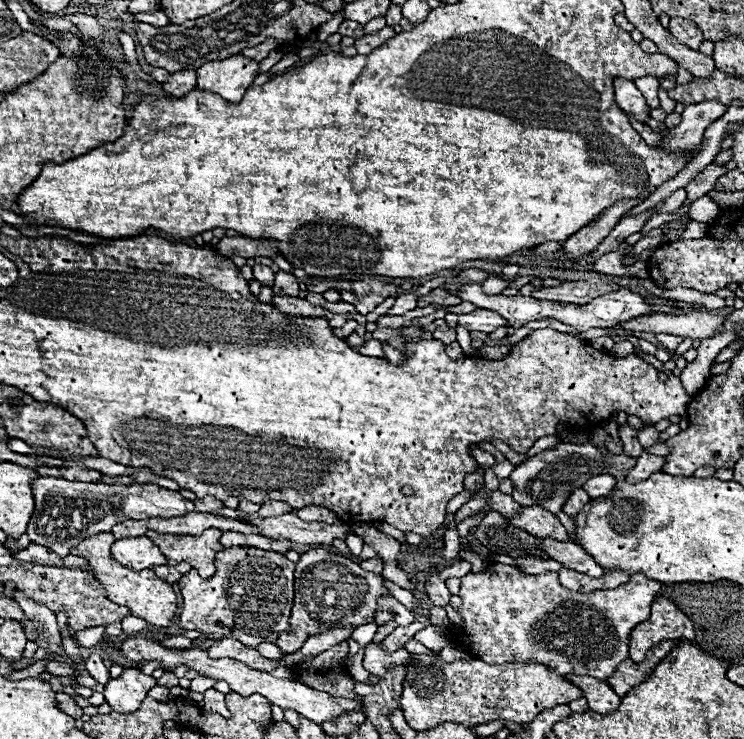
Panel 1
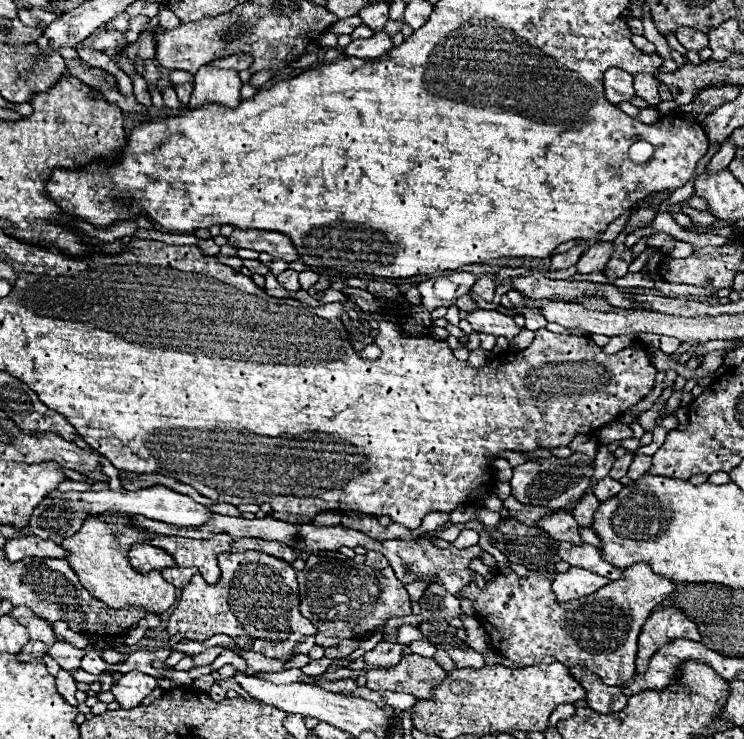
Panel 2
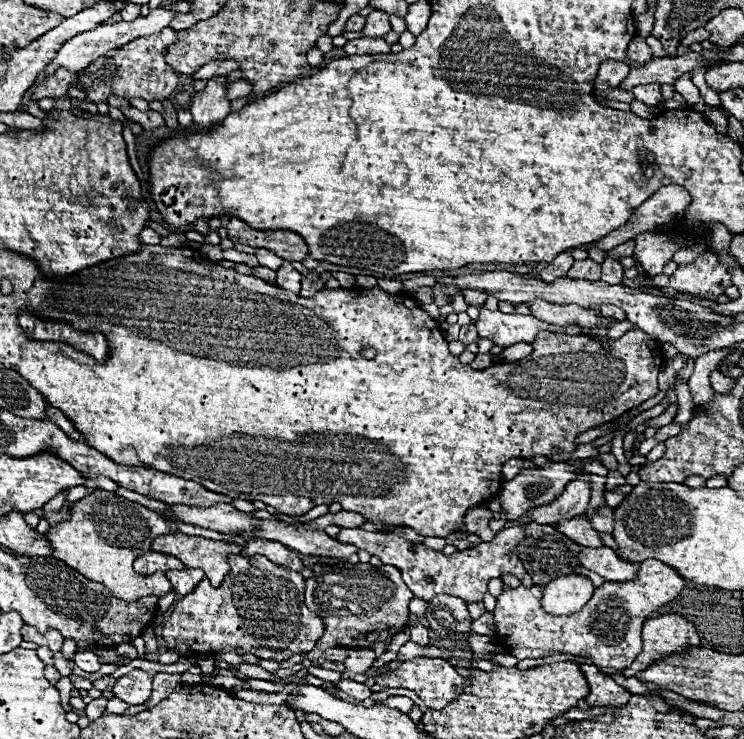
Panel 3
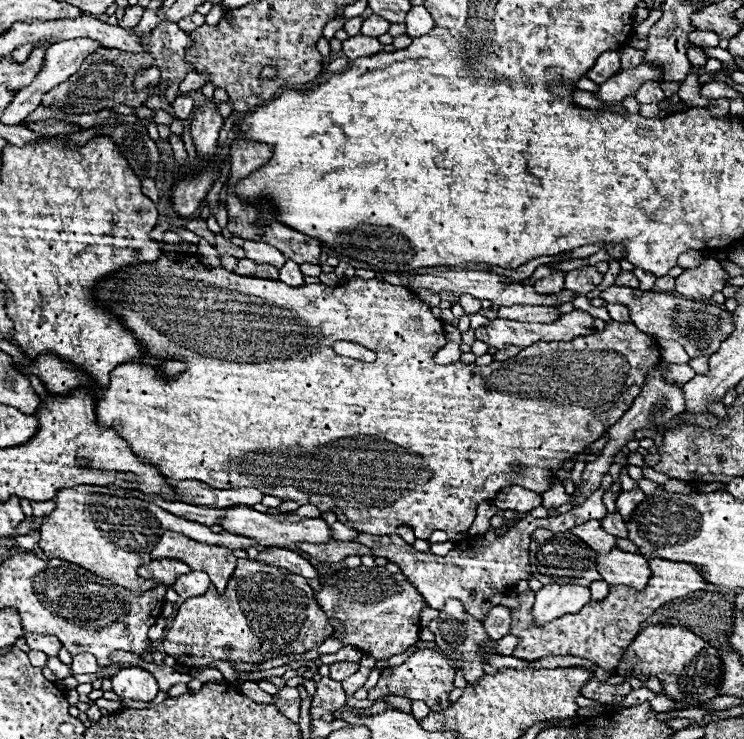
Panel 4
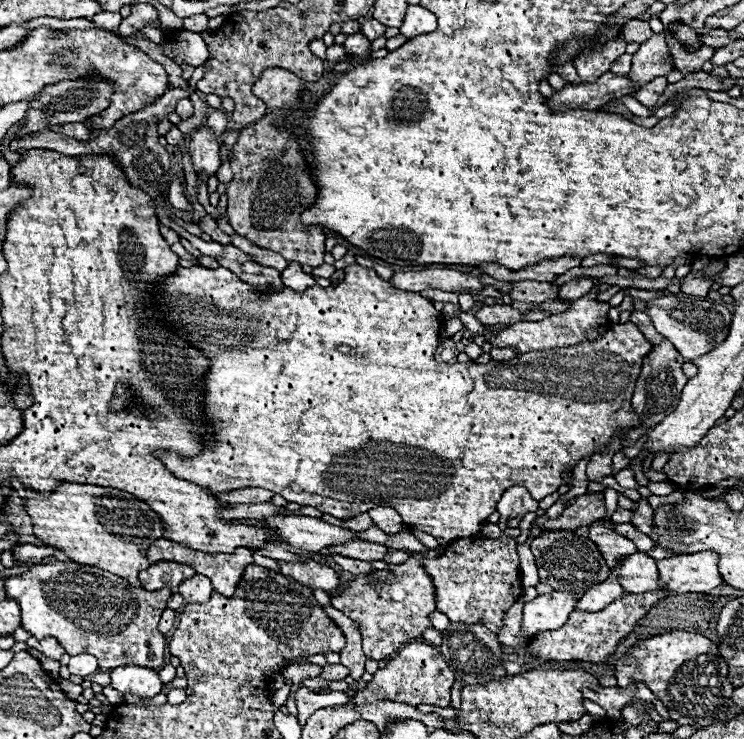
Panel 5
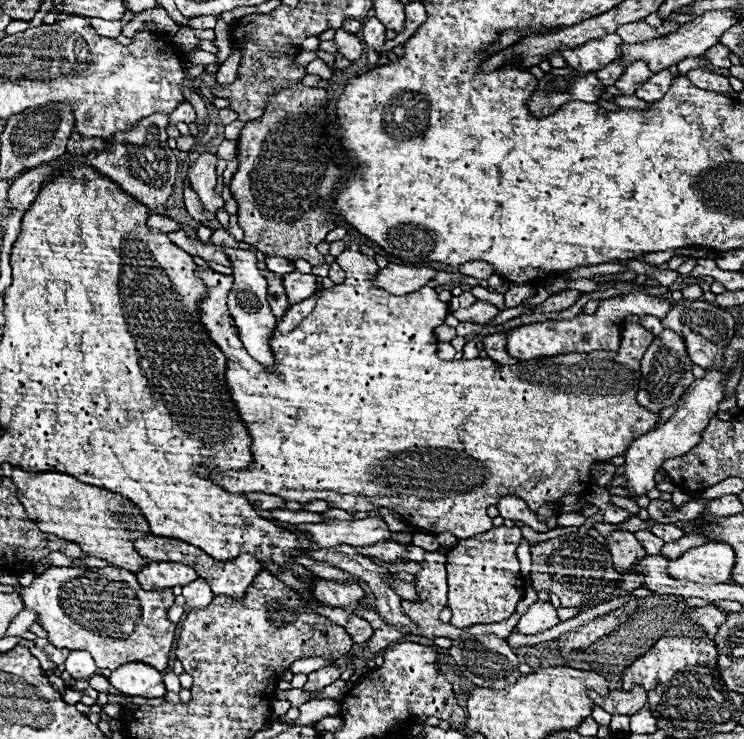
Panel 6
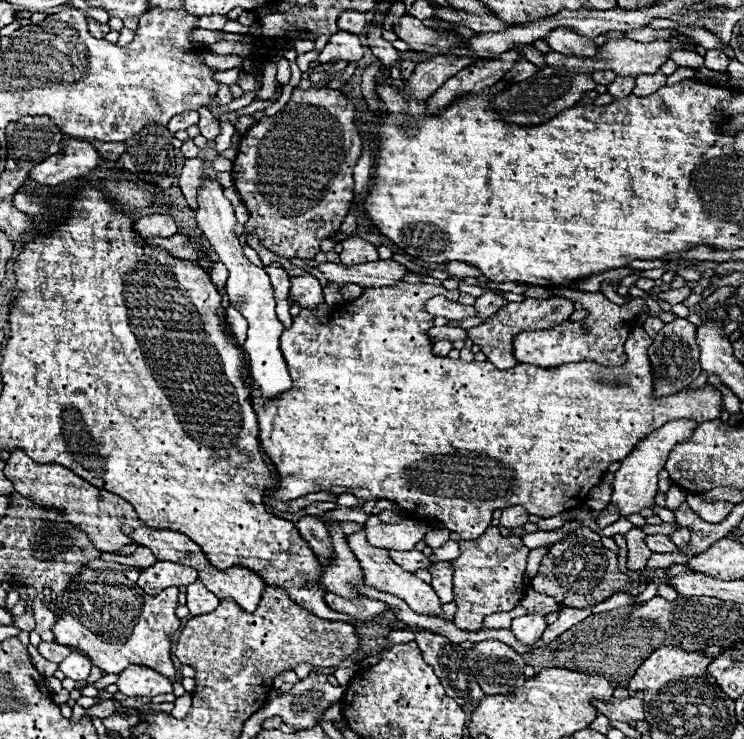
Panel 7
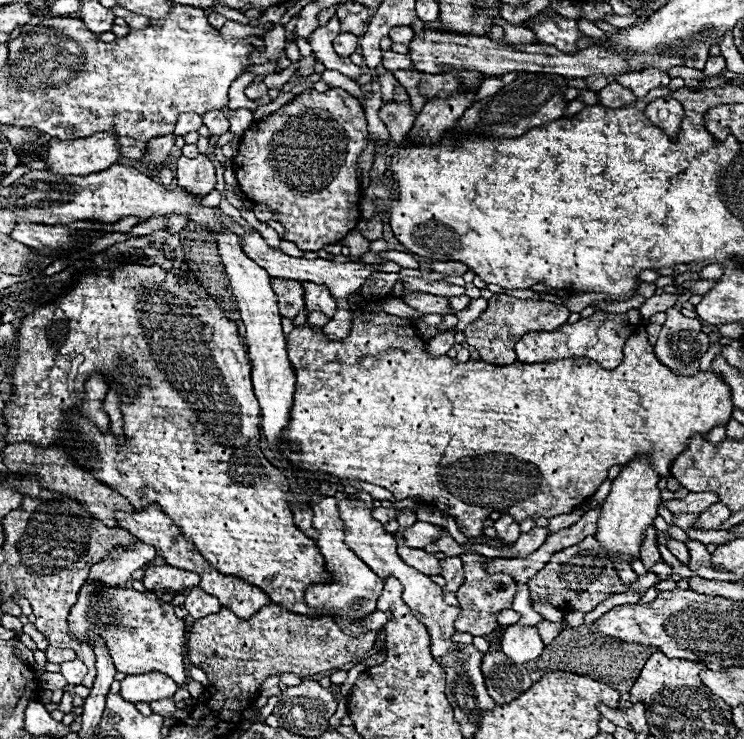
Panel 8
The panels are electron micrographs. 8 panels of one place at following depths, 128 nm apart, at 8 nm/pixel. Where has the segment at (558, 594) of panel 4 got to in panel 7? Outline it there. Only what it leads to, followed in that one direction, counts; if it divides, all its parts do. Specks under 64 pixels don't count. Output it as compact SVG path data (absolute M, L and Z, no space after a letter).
M528 614L528 616L520 616L512 620L512 632L514 636L524 642L524 644L534 644L542 632L546 630L548 622L546 622L546 614Z

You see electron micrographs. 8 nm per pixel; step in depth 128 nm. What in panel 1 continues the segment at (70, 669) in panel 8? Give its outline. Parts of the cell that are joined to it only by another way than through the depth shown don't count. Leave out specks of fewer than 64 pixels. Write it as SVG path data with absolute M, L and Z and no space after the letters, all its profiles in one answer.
M92 654L88 660L86 660L86 668L90 672L90 676L94 676L100 684L106 684L110 680L108 676L108 668L102 664L102 658L98 654Z

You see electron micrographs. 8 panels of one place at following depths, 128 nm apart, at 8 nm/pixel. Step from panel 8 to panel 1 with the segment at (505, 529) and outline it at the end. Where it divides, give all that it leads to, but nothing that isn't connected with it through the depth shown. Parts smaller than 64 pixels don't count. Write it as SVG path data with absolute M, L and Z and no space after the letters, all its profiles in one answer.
M576 440L558 442L552 450L542 450L528 462L514 468L510 480L514 482L512 498L522 506L542 506L550 512L560 512L564 500L574 488L582 488L582 484L596 474L612 474L616 480L624 480L626 472L636 464L634 456L628 454L612 454L610 450L598 448L592 440L584 440L582 444Z

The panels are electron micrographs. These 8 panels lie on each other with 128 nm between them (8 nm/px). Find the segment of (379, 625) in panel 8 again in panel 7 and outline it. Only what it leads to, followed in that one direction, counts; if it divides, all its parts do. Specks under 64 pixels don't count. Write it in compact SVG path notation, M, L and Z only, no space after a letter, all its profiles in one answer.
M326 592L324 598L326 598L326 604L330 604L330 608L334 608L336 612L346 612L362 624L368 624L374 616L380 616L388 610L386 602L372 600L372 598L366 598L366 596L360 598L360 600L346 600L342 596L334 596L334 594Z

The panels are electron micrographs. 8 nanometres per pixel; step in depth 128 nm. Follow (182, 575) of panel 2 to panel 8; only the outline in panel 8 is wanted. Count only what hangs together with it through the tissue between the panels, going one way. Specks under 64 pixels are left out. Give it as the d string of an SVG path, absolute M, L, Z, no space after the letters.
M192 588L184 600L184 608L190 612L192 618L202 618L220 610L218 598L202 592L202 588Z

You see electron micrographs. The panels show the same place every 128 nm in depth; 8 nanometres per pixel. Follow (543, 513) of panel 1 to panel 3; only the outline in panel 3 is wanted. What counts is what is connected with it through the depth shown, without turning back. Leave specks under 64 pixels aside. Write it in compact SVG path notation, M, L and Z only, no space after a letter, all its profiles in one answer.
M574 516L570 520L562 520L554 524L560 532L564 532L566 536L570 536L570 540L582 544L582 546L590 546L590 548L598 548L602 544L602 540L598 538L598 532L590 526L590 522L582 516Z

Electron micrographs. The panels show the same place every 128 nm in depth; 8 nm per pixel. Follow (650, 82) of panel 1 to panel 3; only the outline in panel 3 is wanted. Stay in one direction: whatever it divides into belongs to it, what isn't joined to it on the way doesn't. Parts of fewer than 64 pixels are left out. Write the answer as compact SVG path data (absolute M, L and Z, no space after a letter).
M640 84L632 88L636 100L648 104L648 106L656 106L662 102L662 94L660 94L660 84Z

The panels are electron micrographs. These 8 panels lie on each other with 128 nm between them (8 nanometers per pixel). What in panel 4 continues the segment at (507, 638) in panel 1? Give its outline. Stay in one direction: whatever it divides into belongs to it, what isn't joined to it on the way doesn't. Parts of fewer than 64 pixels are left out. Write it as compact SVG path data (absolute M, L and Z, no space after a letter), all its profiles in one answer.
M648 560L650 564L650 584L642 592L634 588L622 588L622 586L610 586L604 600L594 602L590 600L586 608L582 608L574 616L562 616L562 620L552 620L550 624L538 626L532 620L532 604L534 604L534 592L518 594L518 608L510 608L510 634L518 636L518 644L514 650L514 658L532 662L542 656L582 656L592 662L596 662L604 670L618 668L626 648L634 642L640 622L644 622L654 610L658 610L662 604L682 598L698 588L708 588L710 584L702 578L702 574L684 562L670 562L670 560Z

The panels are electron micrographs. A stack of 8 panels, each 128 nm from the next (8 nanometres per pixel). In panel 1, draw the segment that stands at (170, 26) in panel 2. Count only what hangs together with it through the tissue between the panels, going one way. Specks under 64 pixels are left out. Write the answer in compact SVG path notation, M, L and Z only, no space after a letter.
M160 10L138 14L136 20L138 20L138 22L148 22L148 24L152 24L152 26L164 26L164 24L168 24L168 18L166 18Z

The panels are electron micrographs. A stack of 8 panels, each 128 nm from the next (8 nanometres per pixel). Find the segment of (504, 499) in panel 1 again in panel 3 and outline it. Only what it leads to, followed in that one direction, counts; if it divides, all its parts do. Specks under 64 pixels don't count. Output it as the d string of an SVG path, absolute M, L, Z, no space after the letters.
M582 474L582 478L572 480L560 498L556 498L550 506L538 506L528 512L530 520L536 524L554 524L560 520L568 520L570 516L578 516L586 512L590 500L590 474Z

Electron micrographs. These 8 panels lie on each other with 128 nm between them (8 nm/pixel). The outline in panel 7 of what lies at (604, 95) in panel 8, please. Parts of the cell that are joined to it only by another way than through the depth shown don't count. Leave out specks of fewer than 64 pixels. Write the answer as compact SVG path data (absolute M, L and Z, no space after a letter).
M618 76L608 86L608 94L612 94L616 100L626 98L628 94L632 94L632 90L634 90L634 76Z

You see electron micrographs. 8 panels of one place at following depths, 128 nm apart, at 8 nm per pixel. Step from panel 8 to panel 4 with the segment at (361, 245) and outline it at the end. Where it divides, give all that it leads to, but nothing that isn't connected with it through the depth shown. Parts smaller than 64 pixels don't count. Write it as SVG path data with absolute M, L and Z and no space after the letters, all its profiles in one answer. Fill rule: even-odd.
M162 254L156 262L142 262L142 264L136 264L136 266L124 266L122 270L118 270L118 272L110 274L108 278L100 280L100 282L94 286L94 296L96 296L96 300L98 300L100 306L104 306L106 310L110 310L114 316L118 316L118 318L122 320L122 324L126 324L128 328L132 328L132 332L134 332L138 344L142 344L142 348L146 348L146 356L142 356L142 360L130 360L130 362L120 364L118 368L114 368L112 378L110 378L112 382L110 382L110 386L108 386L106 390L98 390L96 384L94 384L94 380L90 380L88 372L84 372L82 368L78 368L78 366L74 366L74 364L70 364L70 362L66 362L66 360L54 356L52 352L42 352L42 354L38 354L36 358L28 358L28 356L24 356L24 360L22 360L24 364L20 364L20 366L22 366L24 370L32 372L34 376L38 376L40 382L44 384L44 388L46 388L48 392L58 394L58 396L66 396L66 394L72 394L74 390L90 388L92 394L94 394L94 400L96 400L96 416L98 416L98 424L102 424L102 428L112 428L112 430L116 430L118 434L122 434L122 438L128 442L130 450L132 450L140 460L146 460L146 462L158 466L160 472L162 472L166 478L170 478L170 480L198 480L198 482L210 484L212 488L222 488L222 490L226 490L226 488L258 488L258 490L260 490L262 494L266 494L266 496L276 496L276 498L280 498L282 502L294 500L294 502L298 502L300 506L304 506L304 504L314 504L314 506L320 508L322 512L328 512L328 510L332 510L334 506L338 506L338 508L344 510L344 514L346 514L348 520L356 526L358 532L384 534L384 536L392 534L398 526L404 526L404 524L406 524L408 528L414 530L416 538L428 540L430 534L432 534L434 530L444 530L444 532L448 534L448 540L454 540L456 534L466 534L468 528L472 526L474 516L476 516L476 506L478 506L480 502L484 502L484 500L492 500L492 498L494 498L502 488L506 488L506 486L510 486L510 484L522 484L524 488L530 488L530 490L534 490L534 492L540 492L540 494L546 492L546 490L550 488L550 480L554 478L554 470L560 468L564 460L568 460L568 458L580 454L580 452L582 452L584 448L588 448L594 440L598 440L598 438L600 438L600 436L602 436L602 434L604 434L612 424L616 424L616 422L622 418L622 414L626 412L626 408L630 408L630 404L634 402L634 398L640 394L642 378L646 378L648 372L652 372L652 370L660 364L660 348L658 348L658 342L656 342L654 338L650 338L650 336L646 336L644 332L640 332L632 322L626 322L626 324L610 322L608 328L606 328L604 332L596 332L596 334L590 334L590 336L580 336L580 338L574 338L574 340L570 340L570 342L538 342L538 344L532 344L532 346L528 346L528 348L524 348L518 356L508 358L508 360L504 360L504 362L492 362L492 364L488 364L488 366L478 366L478 364L468 364L468 366L466 366L466 364L462 364L462 362L452 362L452 364L440 366L440 364L434 362L434 354L436 354L436 352L446 344L446 336L442 334L442 332L444 332L444 324L442 324L442 320L438 320L438 318L430 312L430 306L428 306L428 304L424 304L422 300L418 300L416 294L414 294L412 290L404 288L404 286L392 286L392 284L386 284L386 282L378 282L376 278L374 278L374 280L364 280L364 278L354 276L348 284L344 284L344 286L334 286L334 288L332 288L332 286L326 286L326 284L306 284L306 286L300 286L300 288L292 288L292 286L286 286L286 284L282 284L282 282L278 282L278 280L252 278L252 276L238 276L238 274L226 270L226 268L214 268L214 270L212 270L212 268L204 266L204 264L198 260L198 256L188 256L188 254L184 254L180 260L172 260L172 258L168 258L166 254ZM338 340L354 342L354 344L360 344L360 346L364 346L364 348L374 350L374 352L376 352L376 360L374 360L374 362L362 362L362 360L352 360L352 358L338 356L338 354L332 350L332 344L338 342ZM168 358L172 358L172 360L182 360L182 362L186 364L186 372L180 372L180 374L174 376L174 378L166 378L166 376L160 372L160 368L158 368L158 360L168 360ZM514 462L522 464L526 470L524 470L524 472L514 472L514 470L510 470L510 466L512 466Z

